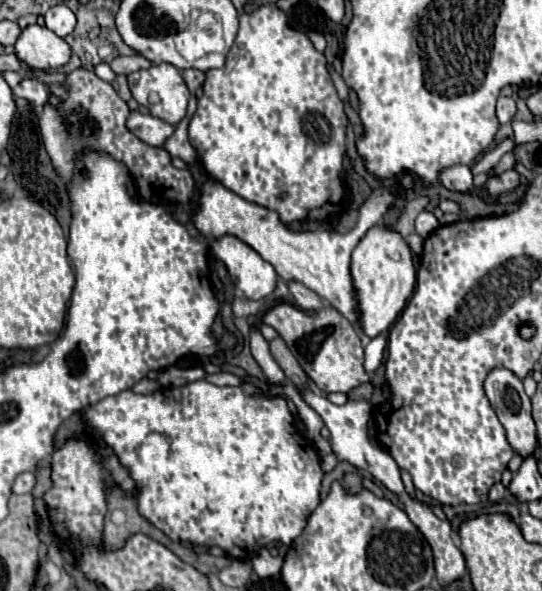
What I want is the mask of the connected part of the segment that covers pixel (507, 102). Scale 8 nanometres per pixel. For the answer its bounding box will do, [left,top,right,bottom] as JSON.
[496,96,516,124]

